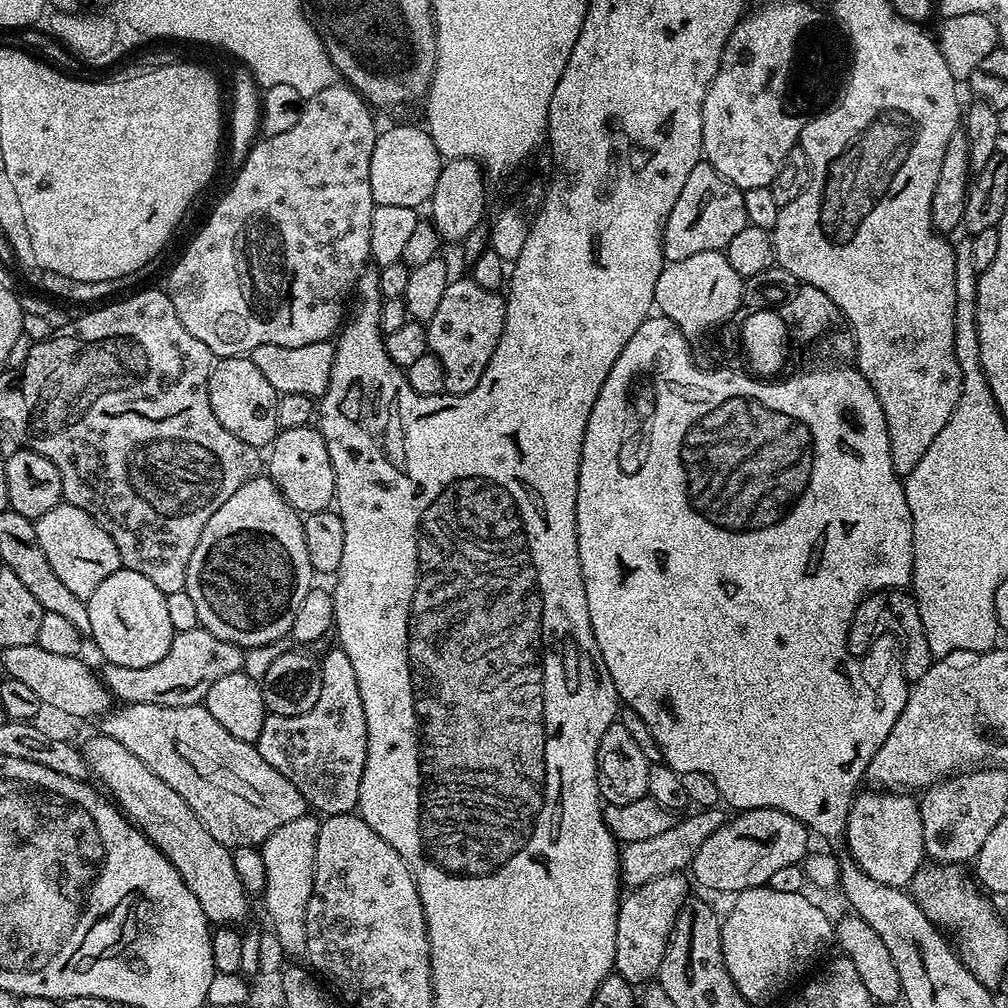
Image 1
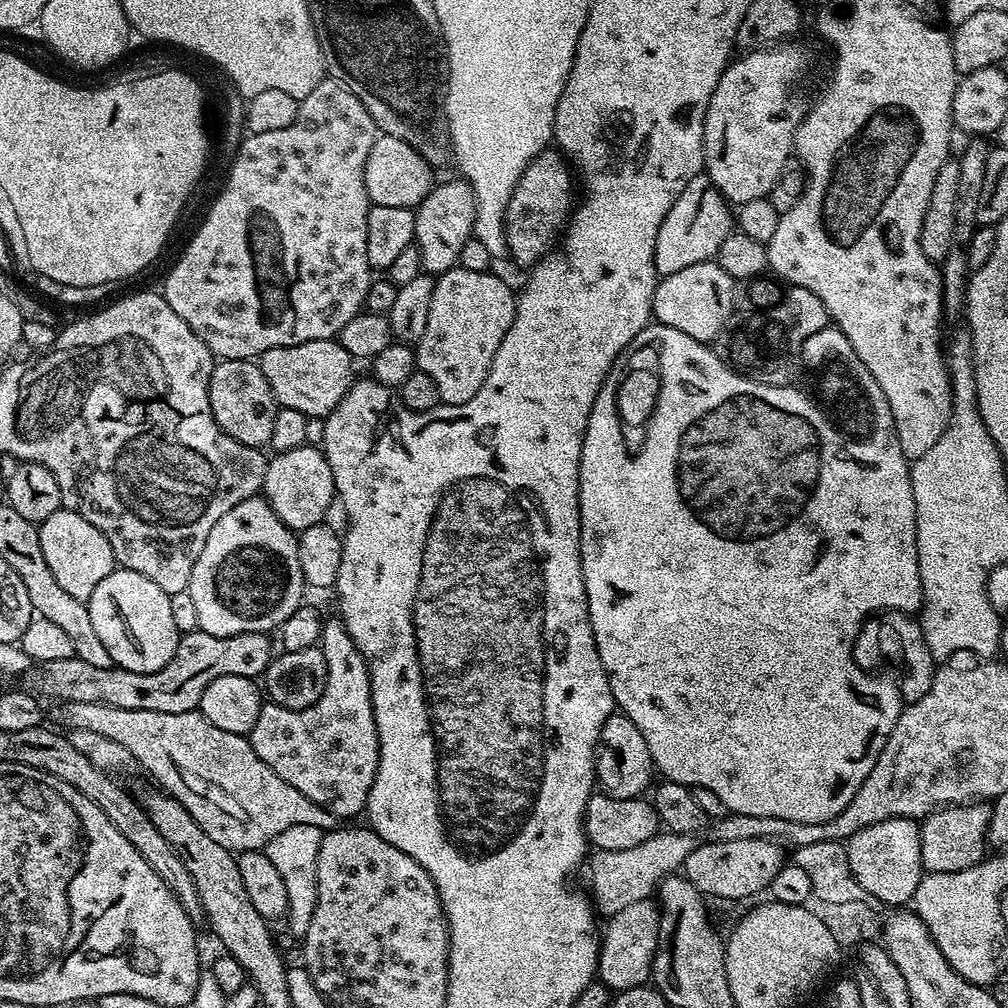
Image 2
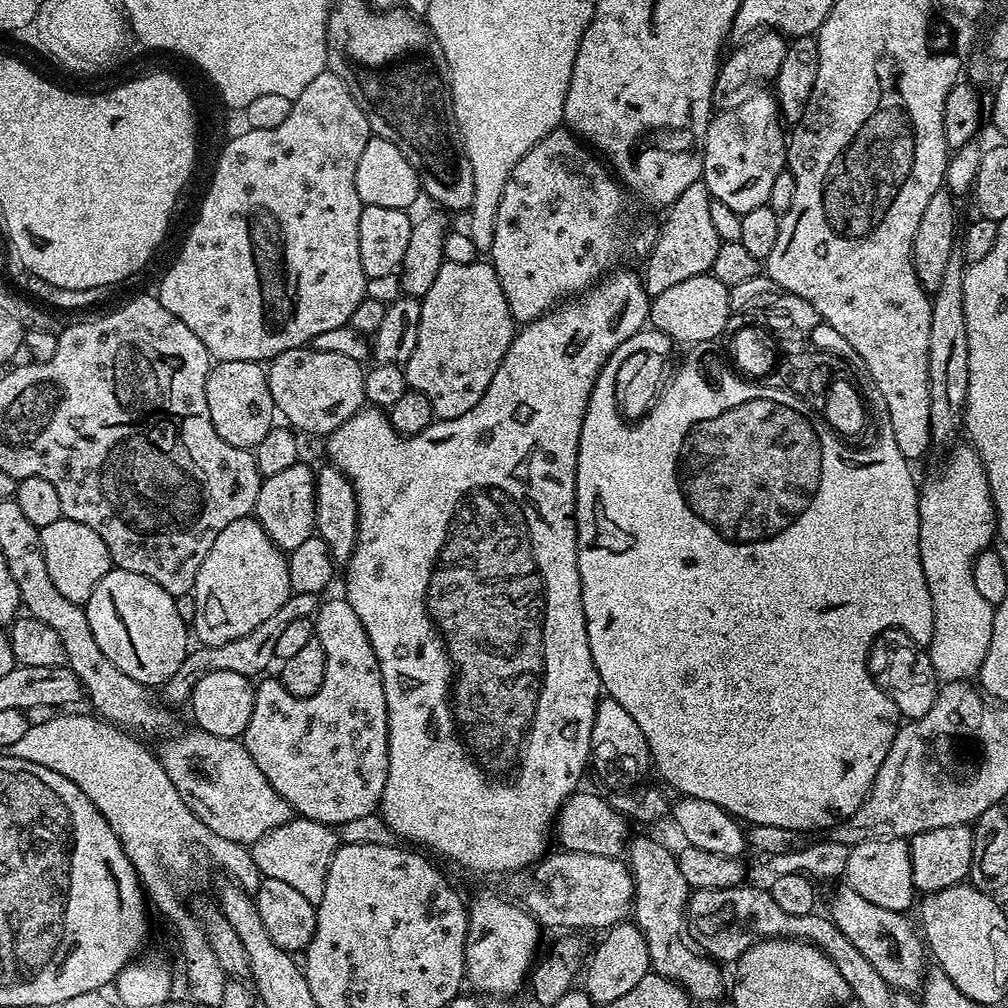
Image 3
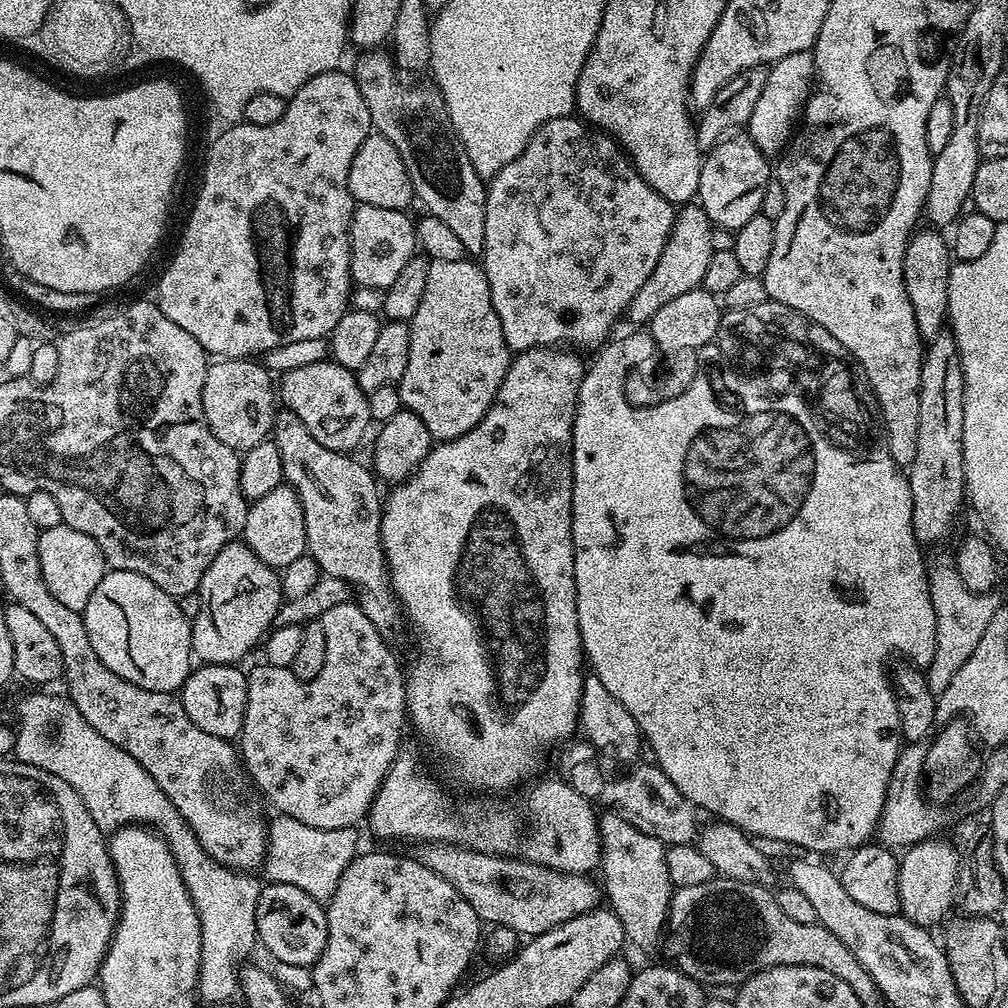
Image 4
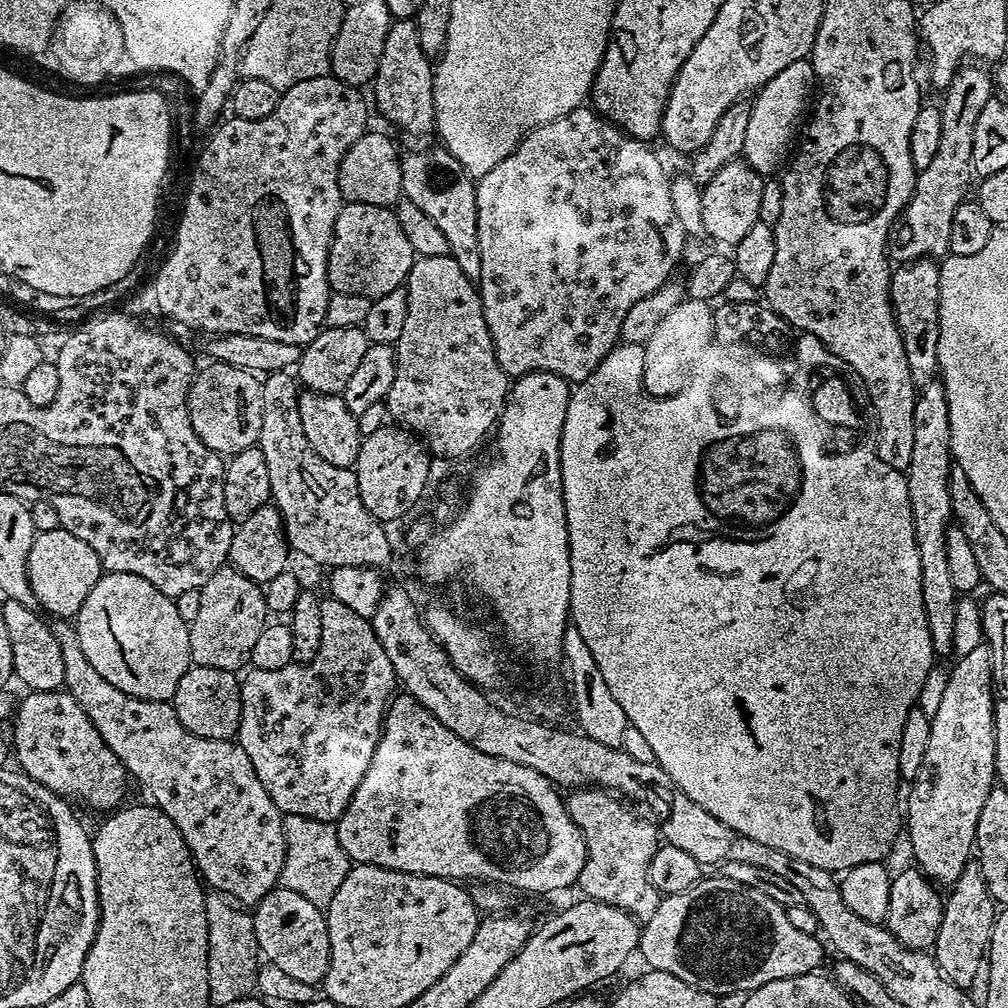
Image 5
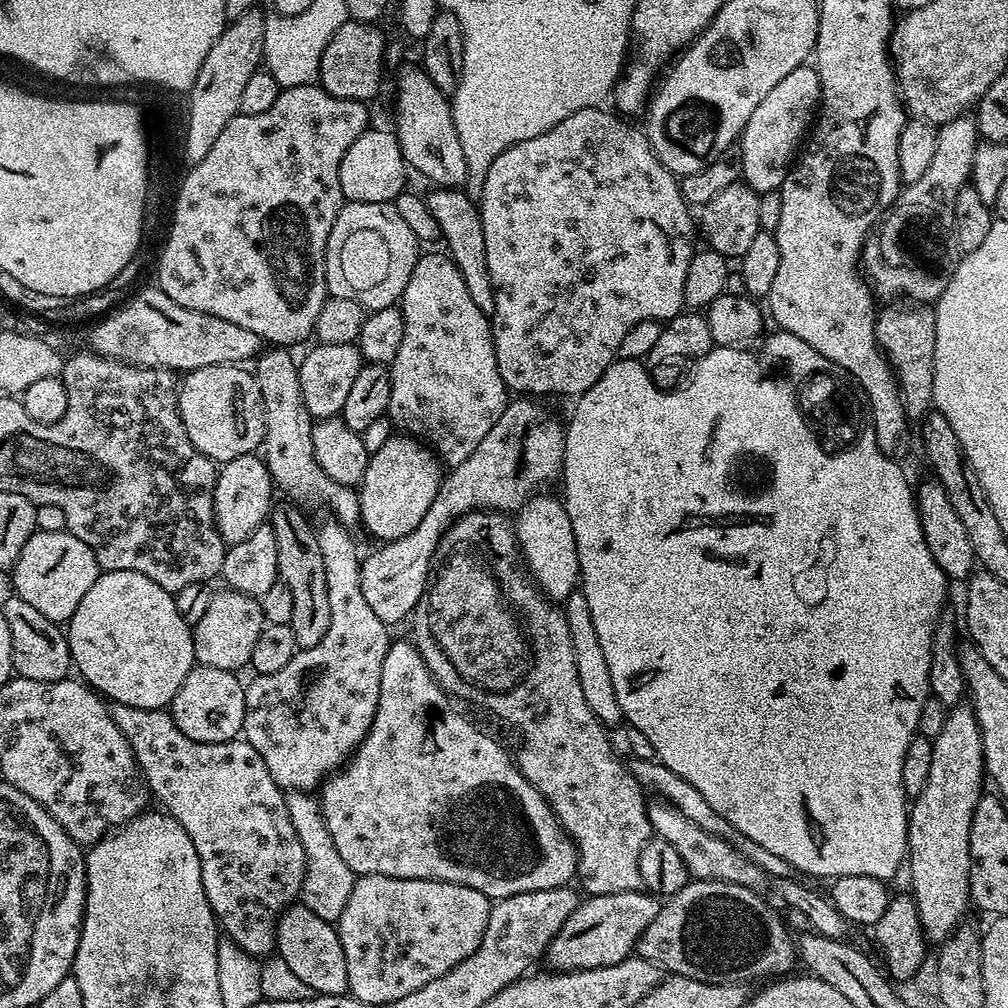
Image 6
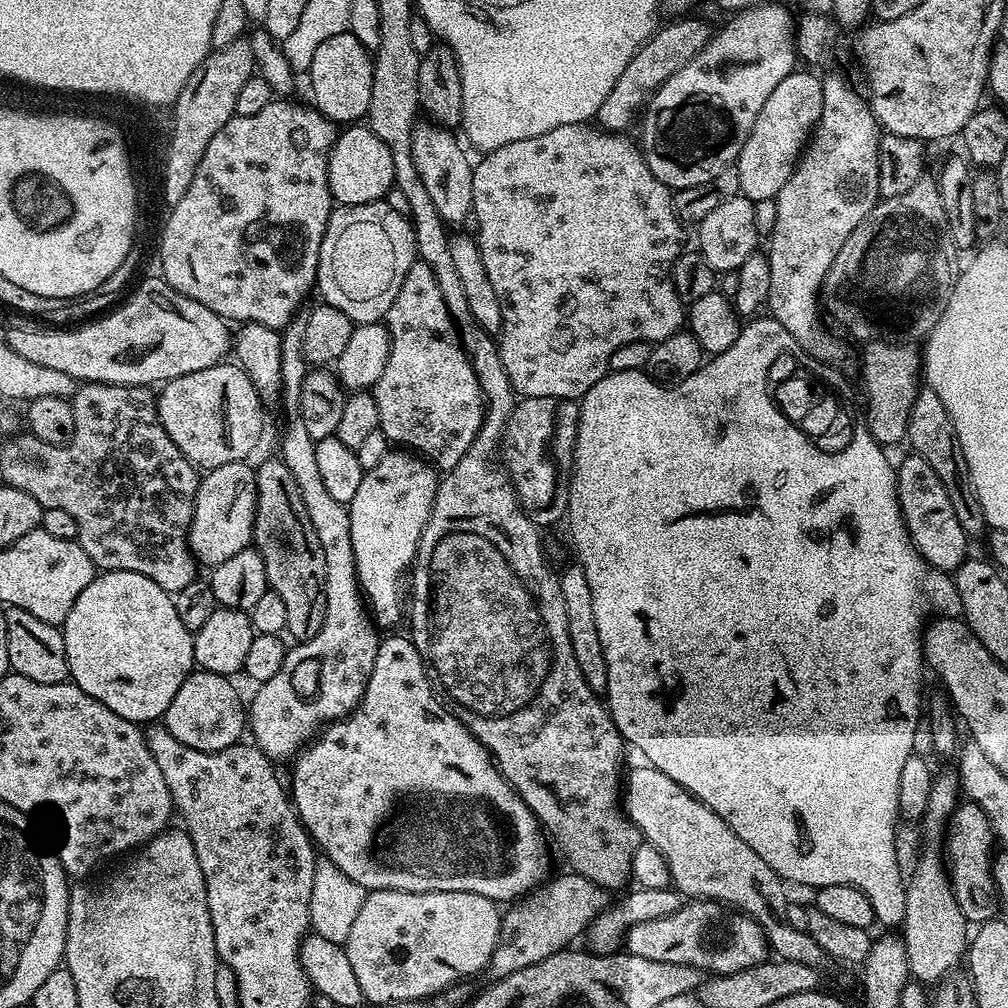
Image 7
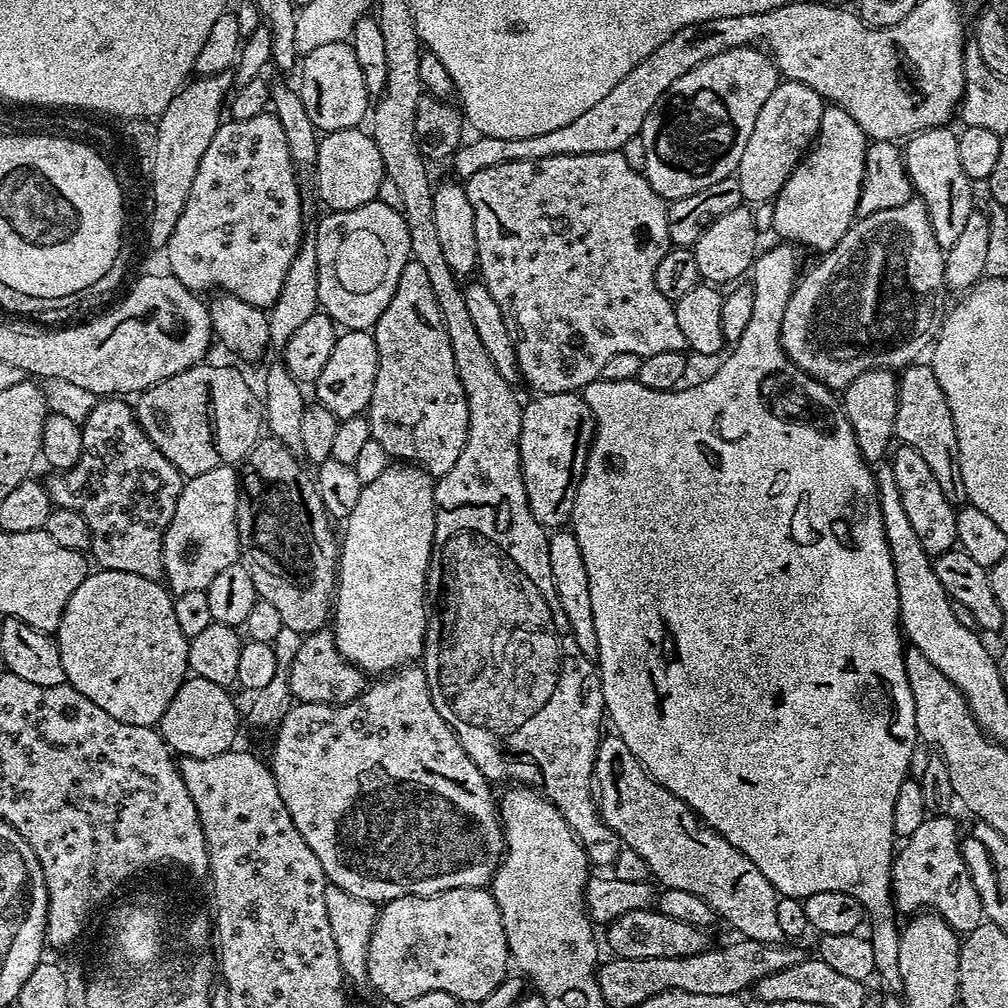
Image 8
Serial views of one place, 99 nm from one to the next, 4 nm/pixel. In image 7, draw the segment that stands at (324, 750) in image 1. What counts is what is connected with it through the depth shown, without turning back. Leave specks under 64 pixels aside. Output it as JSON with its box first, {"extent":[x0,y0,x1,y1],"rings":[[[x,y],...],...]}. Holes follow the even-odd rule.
{"extent":[246,314,381,762],"rings":[[[304,314],[293,316],[292,321],[280,332],[280,404],[288,415],[288,421],[285,422],[284,433],[280,436],[278,456],[283,460],[286,470],[294,474],[294,482],[298,482],[306,514],[310,514],[310,526],[314,526],[314,534],[318,534],[318,543],[321,544],[322,554],[326,557],[326,606],[322,630],[318,630],[314,638],[301,640],[292,646],[296,648],[289,647],[284,653],[282,670],[278,670],[274,678],[259,685],[255,689],[257,692],[252,696],[252,704],[250,700],[247,705],[246,724],[250,729],[250,736],[252,732],[251,739],[273,762],[288,759],[291,761],[321,729],[334,720],[343,720],[358,707],[366,690],[366,682],[370,682],[374,658],[378,658],[378,646],[381,642],[381,637],[376,636],[377,629],[366,619],[366,604],[362,599],[360,583],[356,577],[354,542],[350,542],[348,506],[342,502],[334,502],[334,498],[330,498],[330,493],[322,483],[318,461],[314,455],[316,441],[310,438],[300,417],[302,382],[310,371],[310,365],[305,360],[302,350],[305,335]]]}

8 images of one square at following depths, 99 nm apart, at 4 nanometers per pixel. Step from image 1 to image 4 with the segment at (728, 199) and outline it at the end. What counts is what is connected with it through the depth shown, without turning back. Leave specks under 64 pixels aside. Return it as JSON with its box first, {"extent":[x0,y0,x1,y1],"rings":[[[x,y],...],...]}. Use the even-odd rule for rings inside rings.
{"extent":[626,202,714,325],"rings":[[[689,202],[677,211],[672,233],[662,250],[662,258],[658,258],[658,266],[654,266],[654,274],[646,278],[642,290],[638,290],[638,294],[634,294],[630,302],[626,313],[626,320],[632,323],[629,325],[651,325],[654,314],[658,314],[658,310],[662,310],[666,302],[678,298],[678,294],[686,294],[686,290],[694,290],[703,285],[706,265],[709,264],[714,251],[712,232],[714,233],[712,219],[700,203]]]}

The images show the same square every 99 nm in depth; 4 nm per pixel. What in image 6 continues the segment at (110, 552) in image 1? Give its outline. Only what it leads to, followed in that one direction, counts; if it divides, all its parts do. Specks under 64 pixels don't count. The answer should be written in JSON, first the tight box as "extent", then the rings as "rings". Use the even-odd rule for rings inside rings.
{"extent":[10,531,102,625],"rings":[[[35,531],[22,546],[22,554],[18,554],[18,562],[10,570],[12,576],[11,591],[22,602],[34,606],[41,614],[46,614],[56,624],[63,625],[78,610],[78,602],[86,598],[86,590],[94,586],[102,569],[98,558],[94,558],[94,550],[86,546],[74,533]]]}

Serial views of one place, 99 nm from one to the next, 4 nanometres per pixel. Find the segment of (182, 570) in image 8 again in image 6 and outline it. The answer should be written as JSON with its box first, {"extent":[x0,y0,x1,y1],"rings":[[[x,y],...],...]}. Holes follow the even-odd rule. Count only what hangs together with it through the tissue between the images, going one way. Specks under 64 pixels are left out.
{"extent":[214,455,274,546],"rings":[[[259,455],[234,458],[217,471],[214,486],[214,518],[216,529],[225,545],[231,546],[250,538],[254,530],[269,519],[274,507],[274,485],[268,465]]]}

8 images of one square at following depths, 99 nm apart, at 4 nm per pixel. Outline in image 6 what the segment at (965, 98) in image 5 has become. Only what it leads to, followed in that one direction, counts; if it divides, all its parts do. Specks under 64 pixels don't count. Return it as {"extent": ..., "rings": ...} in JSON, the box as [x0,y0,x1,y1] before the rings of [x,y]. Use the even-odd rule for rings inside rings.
{"extent":[862,114,978,302],"rings":[[[968,114],[955,116],[950,122],[939,125],[935,131],[937,141],[935,143],[934,154],[931,156],[930,166],[922,173],[922,178],[918,178],[918,182],[907,185],[907,187],[901,191],[900,195],[897,196],[896,200],[890,205],[887,212],[881,216],[878,227],[869,232],[867,240],[864,241],[864,250],[862,253],[863,271],[866,273],[867,279],[874,285],[875,291],[877,293],[885,292],[886,295],[892,296],[888,298],[907,298],[912,302],[935,302],[939,300],[941,294],[946,290],[948,280],[952,277],[952,270],[954,267],[954,256],[952,260],[952,252],[954,253],[954,233],[952,230],[952,223],[954,222],[954,202],[958,198],[961,189],[969,183],[972,174],[972,159],[974,158],[978,143],[978,133],[975,119]]]}

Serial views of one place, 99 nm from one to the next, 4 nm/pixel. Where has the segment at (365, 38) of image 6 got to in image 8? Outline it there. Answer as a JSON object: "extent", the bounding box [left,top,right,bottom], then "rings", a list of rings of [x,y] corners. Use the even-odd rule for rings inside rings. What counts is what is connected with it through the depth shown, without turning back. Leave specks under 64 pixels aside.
{"extent":[299,42,370,133],"rings":[[[326,42],[326,46],[303,53],[299,72],[301,102],[317,133],[360,128],[363,120],[365,123],[370,112],[370,97],[366,90],[366,78],[362,78],[362,69],[358,66],[358,58],[354,58],[351,43]]]}

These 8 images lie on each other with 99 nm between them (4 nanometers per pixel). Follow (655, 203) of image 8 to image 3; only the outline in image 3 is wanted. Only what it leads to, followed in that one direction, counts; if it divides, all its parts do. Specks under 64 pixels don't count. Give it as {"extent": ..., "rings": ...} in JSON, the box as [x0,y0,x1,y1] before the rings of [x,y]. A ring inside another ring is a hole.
{"extent":[490,126,657,325],"rings":[[[561,126],[550,130],[510,170],[502,202],[498,202],[498,218],[494,222],[494,242],[490,253],[492,269],[502,282],[502,294],[510,306],[510,314],[517,325],[529,324],[552,311],[569,298],[579,297],[597,280],[613,271],[623,260],[635,256],[647,257],[656,240],[657,229],[648,224],[632,224],[628,213],[629,193],[616,179],[607,163],[571,128]]]}

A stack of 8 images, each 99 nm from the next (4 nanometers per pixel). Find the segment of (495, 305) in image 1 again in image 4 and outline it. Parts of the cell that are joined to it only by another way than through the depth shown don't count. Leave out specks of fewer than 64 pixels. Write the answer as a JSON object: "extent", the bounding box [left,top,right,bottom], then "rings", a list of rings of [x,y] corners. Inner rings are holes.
{"extent":[398,258,514,442],"rings":[[[468,258],[458,262],[431,261],[426,274],[426,290],[422,290],[422,302],[418,302],[418,310],[412,315],[408,329],[410,358],[406,358],[406,370],[398,385],[403,407],[426,422],[426,430],[430,430],[436,442],[453,440],[474,430],[495,402],[514,359],[514,353],[506,346],[502,334],[502,322],[492,305],[483,267]]]}

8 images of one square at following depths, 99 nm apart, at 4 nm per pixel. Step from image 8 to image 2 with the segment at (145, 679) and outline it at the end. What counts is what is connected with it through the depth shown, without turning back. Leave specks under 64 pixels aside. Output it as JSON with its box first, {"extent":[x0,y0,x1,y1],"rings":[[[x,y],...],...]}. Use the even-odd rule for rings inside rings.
{"extent":[86,567,182,674],"rings":[[[117,567],[98,582],[86,603],[90,622],[94,622],[98,639],[102,646],[106,646],[115,667],[125,668],[134,674],[150,674],[154,670],[162,670],[162,666],[174,658],[174,650],[178,650],[182,634],[178,626],[174,626],[170,596],[164,593],[158,582],[150,582],[146,574]]]}

